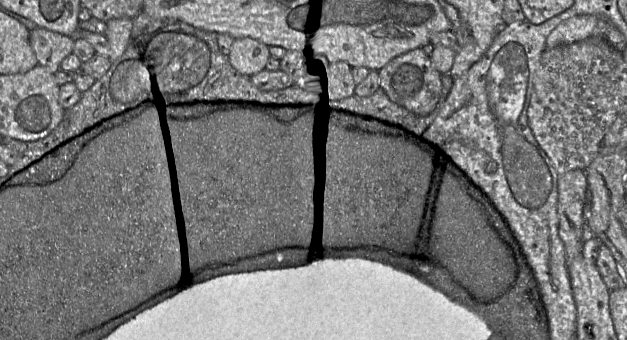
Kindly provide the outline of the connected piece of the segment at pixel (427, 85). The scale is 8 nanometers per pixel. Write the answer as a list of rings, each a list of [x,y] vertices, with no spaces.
[[[422,48],[410,50],[389,61],[379,71],[380,88],[397,105],[417,115],[431,113],[442,93],[442,74],[432,65],[430,57]]]

